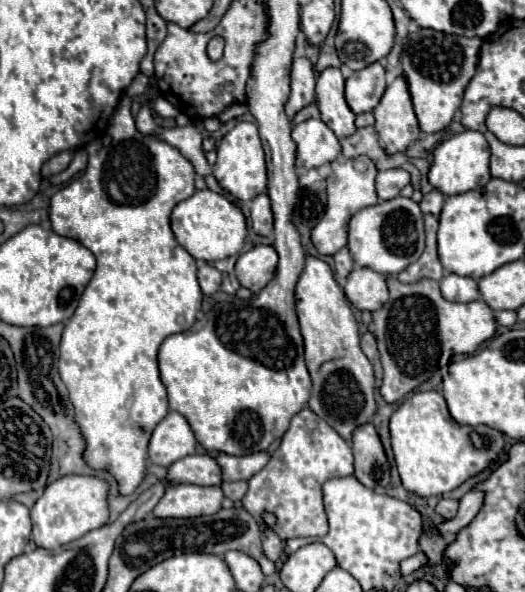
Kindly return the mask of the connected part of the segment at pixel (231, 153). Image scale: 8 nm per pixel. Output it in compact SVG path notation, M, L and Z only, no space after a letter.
M239 122L233 126L233 130L229 130L219 148L217 148L217 162L213 166L213 176L217 178L217 182L229 192L233 194L237 200L249 202L255 196L267 192L267 168L265 168L265 152L261 146L261 138L259 138L259 130L257 124L253 122Z

